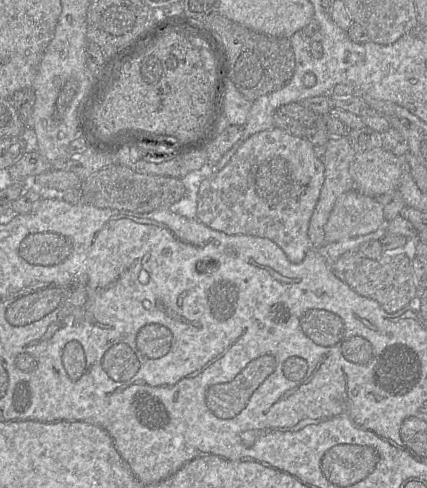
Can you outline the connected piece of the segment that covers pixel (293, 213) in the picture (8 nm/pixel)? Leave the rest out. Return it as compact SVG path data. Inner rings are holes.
M274 127L250 136L227 165L203 180L197 193L196 219L228 235L251 235L276 243L294 264L301 263L310 250L308 228L324 184L324 165L304 137Z

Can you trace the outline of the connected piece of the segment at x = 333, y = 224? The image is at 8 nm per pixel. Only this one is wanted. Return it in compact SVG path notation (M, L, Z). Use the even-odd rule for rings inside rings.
M357 190L348 191L336 200L324 227L326 244L370 234L385 229L385 217L378 199Z

